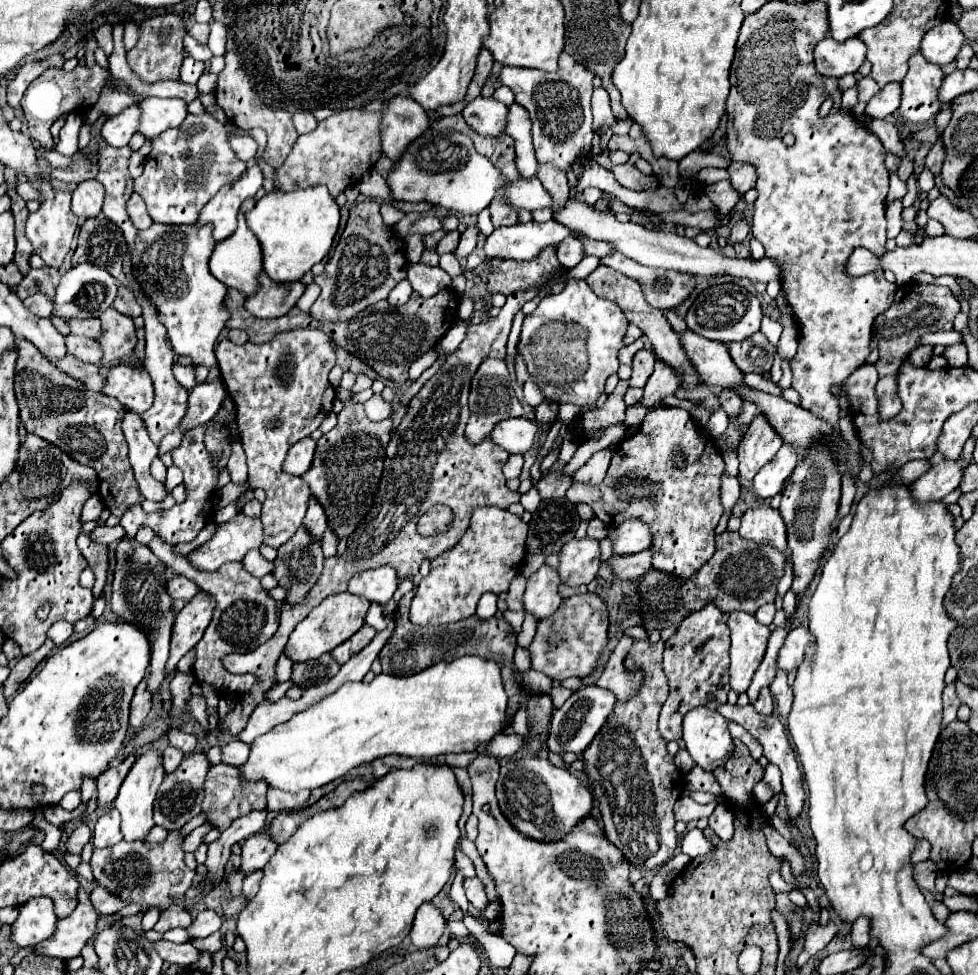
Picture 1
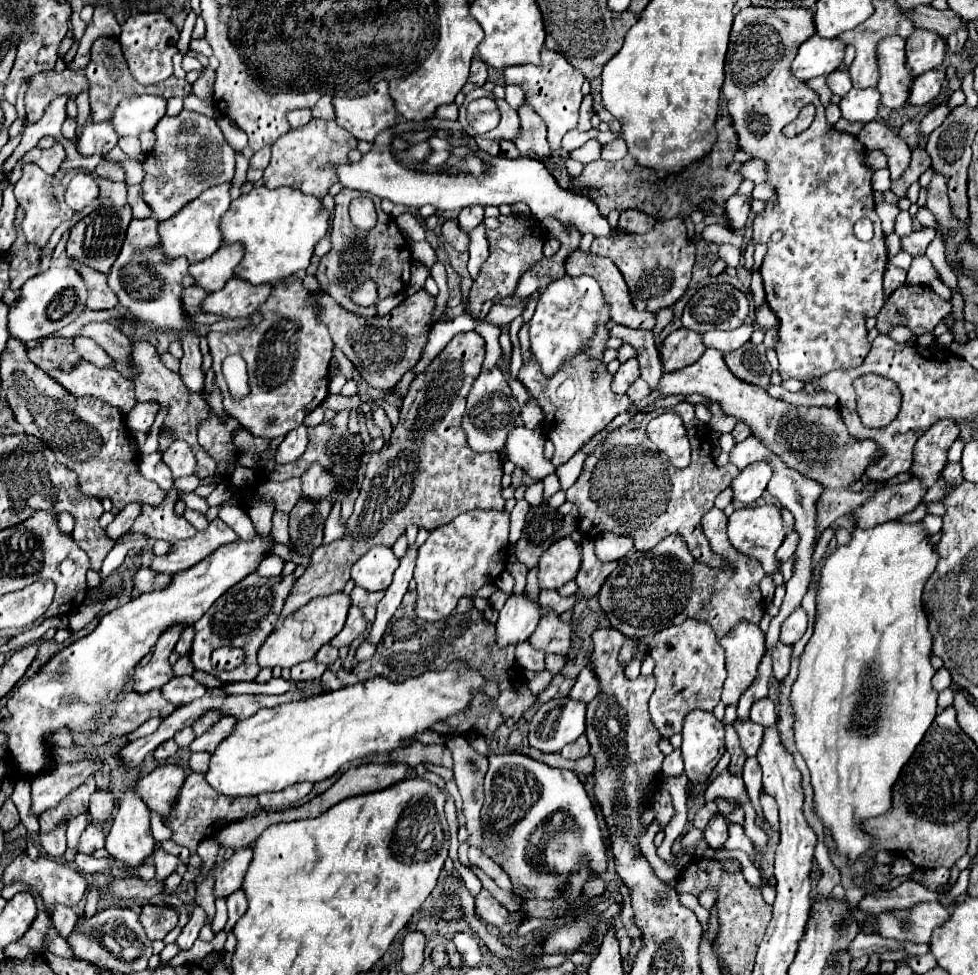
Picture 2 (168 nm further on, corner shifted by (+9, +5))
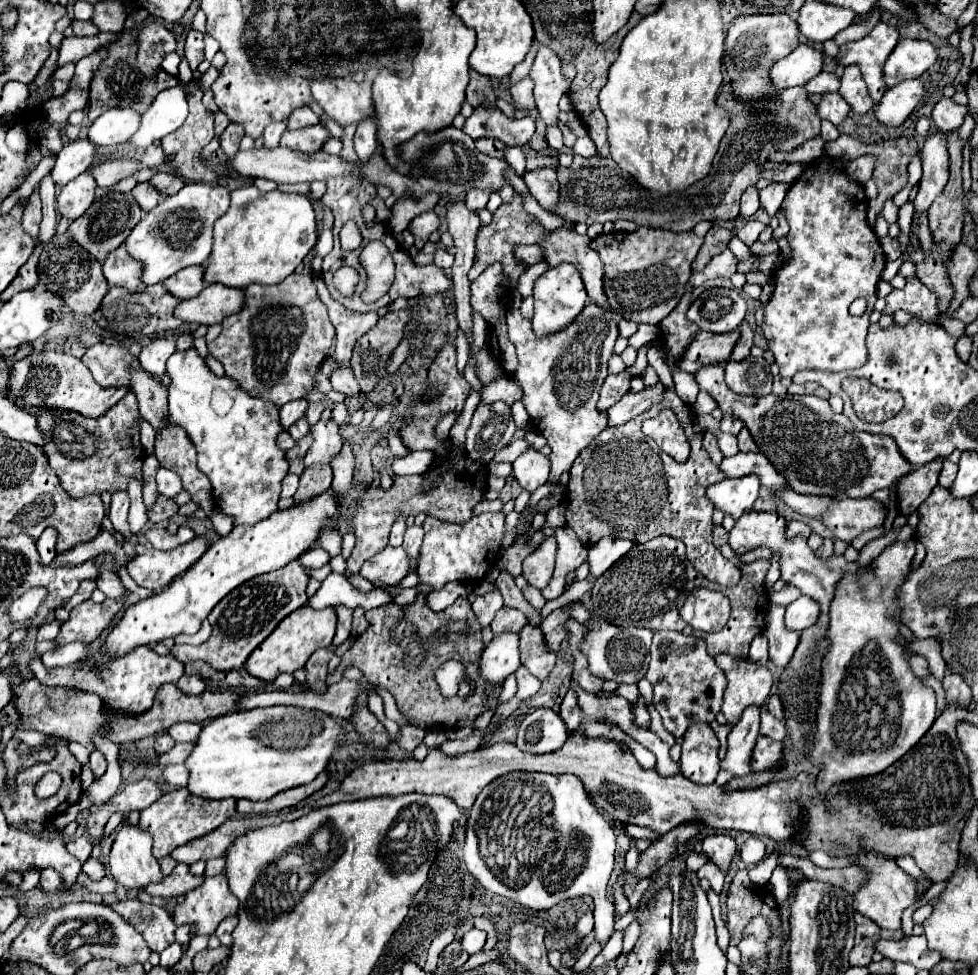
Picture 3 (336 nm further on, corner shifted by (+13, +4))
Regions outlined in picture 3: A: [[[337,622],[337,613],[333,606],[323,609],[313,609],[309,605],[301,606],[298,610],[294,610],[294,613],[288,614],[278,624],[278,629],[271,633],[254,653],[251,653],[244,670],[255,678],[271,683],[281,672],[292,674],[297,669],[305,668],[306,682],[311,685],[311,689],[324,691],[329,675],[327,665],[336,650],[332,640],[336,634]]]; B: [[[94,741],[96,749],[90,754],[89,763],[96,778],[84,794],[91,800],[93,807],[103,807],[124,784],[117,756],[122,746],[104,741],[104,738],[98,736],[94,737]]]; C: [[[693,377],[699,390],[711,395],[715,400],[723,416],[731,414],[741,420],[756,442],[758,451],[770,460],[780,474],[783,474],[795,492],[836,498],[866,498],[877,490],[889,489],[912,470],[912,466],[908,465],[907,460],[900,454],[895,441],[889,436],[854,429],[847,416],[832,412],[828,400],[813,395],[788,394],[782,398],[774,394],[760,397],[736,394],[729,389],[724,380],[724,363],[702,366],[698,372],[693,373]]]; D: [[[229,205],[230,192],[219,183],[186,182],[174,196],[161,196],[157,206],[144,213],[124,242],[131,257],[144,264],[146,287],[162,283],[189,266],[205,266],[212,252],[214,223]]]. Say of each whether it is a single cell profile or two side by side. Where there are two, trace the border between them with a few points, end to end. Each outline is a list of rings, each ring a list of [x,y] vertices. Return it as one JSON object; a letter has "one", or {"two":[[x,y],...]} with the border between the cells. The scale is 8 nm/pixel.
{"A":{"two":[[331,643],[319,647],[306,660],[304,667]]},"B":{"two":[[95,749],[98,749],[106,760],[106,770],[96,777]]},"C":"one","D":"one"}

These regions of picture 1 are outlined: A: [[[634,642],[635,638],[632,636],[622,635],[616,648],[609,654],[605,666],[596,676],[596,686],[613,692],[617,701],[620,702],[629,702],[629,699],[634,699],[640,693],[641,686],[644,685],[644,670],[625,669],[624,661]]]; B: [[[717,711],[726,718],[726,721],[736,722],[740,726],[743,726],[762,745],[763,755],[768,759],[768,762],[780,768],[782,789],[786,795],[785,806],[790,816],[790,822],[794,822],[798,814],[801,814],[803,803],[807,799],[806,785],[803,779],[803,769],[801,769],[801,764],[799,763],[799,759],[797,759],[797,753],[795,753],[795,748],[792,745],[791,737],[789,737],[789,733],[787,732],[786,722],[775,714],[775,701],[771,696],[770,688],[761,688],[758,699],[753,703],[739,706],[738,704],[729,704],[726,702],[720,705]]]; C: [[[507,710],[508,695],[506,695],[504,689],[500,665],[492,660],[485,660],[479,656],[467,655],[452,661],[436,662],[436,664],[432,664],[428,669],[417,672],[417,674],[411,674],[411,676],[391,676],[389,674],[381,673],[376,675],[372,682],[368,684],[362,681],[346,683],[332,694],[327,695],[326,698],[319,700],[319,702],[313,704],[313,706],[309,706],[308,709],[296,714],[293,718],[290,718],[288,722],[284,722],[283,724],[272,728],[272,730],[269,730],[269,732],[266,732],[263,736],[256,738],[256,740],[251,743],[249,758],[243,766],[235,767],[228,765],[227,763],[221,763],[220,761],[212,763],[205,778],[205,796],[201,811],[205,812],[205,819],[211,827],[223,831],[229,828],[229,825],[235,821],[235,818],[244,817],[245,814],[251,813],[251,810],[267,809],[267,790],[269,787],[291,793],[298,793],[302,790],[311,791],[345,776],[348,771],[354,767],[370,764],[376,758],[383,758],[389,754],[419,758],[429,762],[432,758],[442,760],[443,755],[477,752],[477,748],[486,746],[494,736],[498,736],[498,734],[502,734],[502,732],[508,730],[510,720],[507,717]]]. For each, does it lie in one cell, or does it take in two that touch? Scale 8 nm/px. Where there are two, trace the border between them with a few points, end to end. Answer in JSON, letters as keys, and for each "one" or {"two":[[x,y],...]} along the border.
{"A":"one","B":{"two":[[752,703],[751,705],[759,713],[774,713]]},"C":{"two":[[239,766],[239,770],[245,780],[262,779],[269,786]]}}

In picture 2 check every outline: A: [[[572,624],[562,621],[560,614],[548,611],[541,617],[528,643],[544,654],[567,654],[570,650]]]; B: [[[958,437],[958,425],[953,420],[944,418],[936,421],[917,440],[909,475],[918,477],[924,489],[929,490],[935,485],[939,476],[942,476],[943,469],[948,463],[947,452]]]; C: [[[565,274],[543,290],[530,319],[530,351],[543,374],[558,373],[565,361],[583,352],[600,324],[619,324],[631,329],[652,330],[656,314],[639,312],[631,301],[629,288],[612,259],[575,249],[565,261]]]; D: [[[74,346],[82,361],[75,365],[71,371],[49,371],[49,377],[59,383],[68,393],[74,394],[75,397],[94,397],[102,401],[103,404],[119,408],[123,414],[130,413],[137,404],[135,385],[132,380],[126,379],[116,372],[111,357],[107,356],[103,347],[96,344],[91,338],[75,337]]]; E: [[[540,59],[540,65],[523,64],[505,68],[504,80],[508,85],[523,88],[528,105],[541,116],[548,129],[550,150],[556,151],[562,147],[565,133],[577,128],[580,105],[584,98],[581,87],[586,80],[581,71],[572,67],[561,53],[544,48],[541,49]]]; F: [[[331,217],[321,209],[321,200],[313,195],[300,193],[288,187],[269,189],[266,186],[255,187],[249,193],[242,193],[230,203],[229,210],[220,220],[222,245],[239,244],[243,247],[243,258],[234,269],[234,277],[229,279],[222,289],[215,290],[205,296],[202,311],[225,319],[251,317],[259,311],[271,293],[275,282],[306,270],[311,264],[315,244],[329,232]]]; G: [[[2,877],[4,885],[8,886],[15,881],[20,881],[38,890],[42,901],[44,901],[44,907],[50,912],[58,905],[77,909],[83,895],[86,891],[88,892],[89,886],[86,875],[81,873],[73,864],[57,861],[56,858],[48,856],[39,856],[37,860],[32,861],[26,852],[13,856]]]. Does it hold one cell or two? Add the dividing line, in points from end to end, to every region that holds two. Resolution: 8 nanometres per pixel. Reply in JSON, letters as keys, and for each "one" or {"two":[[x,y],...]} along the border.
{"A":"one","B":"one","C":{"two":[[566,275],[588,274],[600,286],[602,297],[609,307],[609,321],[611,323]]},"D":{"two":[[82,360],[84,359],[99,367],[113,366]]},"E":"one","F":{"two":[[234,276],[238,276],[253,284],[271,284]]},"G":"one"}

